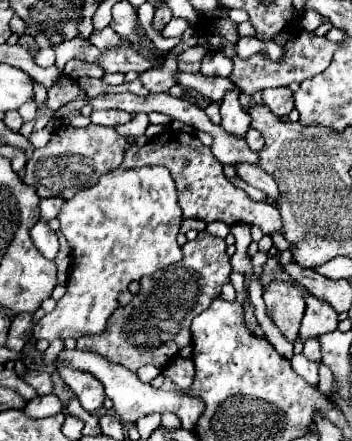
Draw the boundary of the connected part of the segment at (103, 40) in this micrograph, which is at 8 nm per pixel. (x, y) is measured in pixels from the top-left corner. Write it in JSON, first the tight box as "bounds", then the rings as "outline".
{"bounds":[88,26,130,50],"outline":[[[106,26],[104,30],[96,30],[92,32],[92,36],[88,38],[98,50],[110,50],[110,48],[120,48],[120,46],[130,46],[130,42],[124,42],[124,38],[120,38],[110,26]]]}

